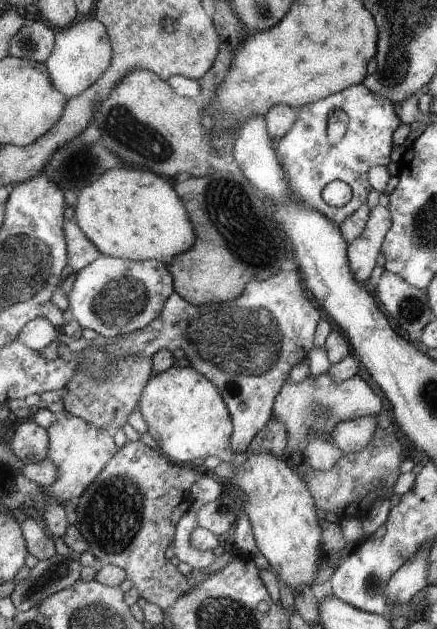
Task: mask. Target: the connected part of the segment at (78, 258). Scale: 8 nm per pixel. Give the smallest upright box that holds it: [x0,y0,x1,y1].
[63,221,101,273]

